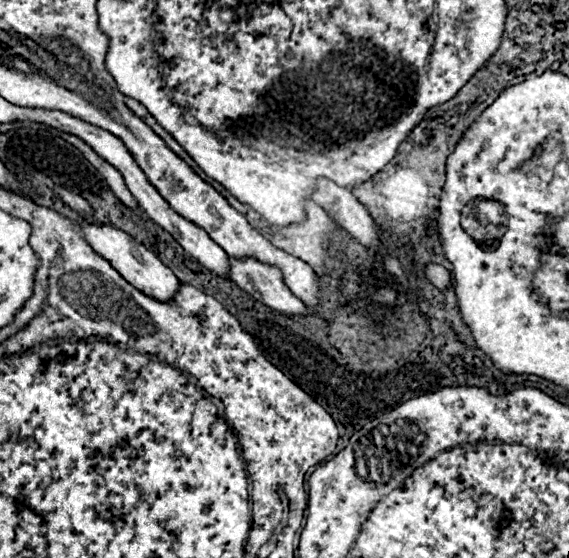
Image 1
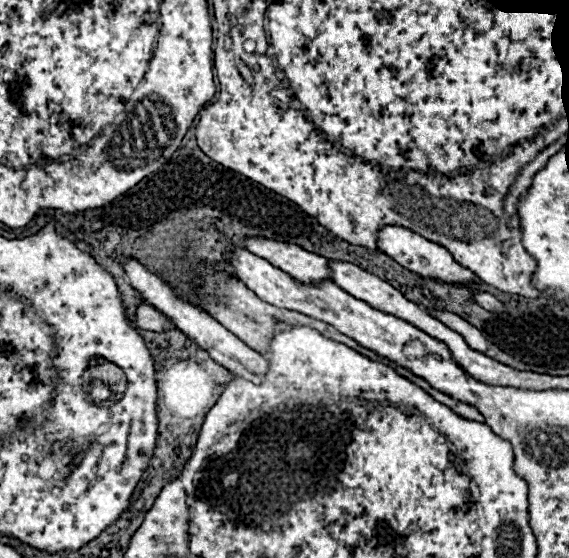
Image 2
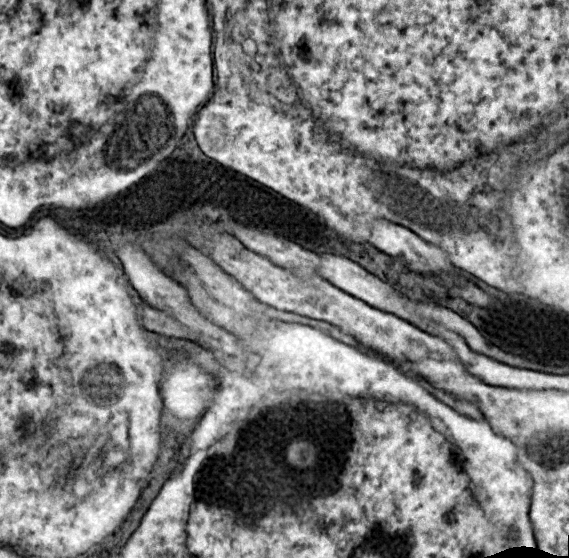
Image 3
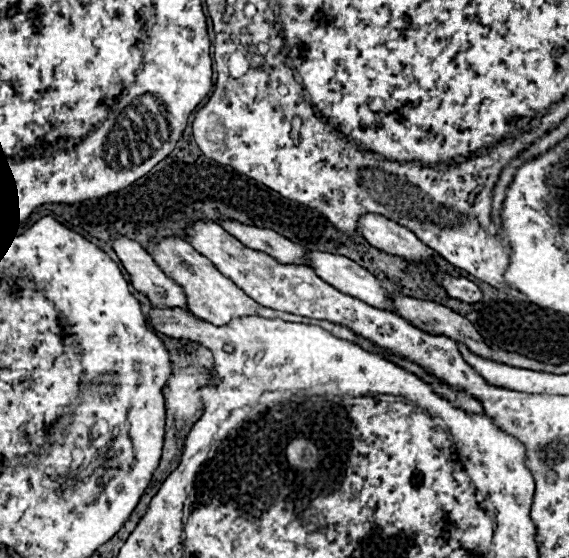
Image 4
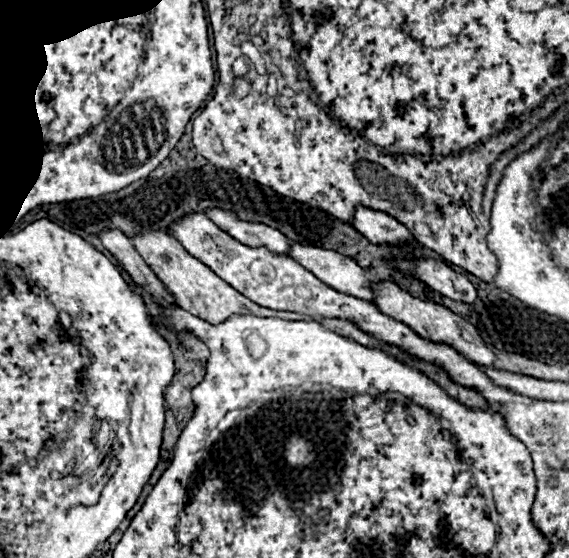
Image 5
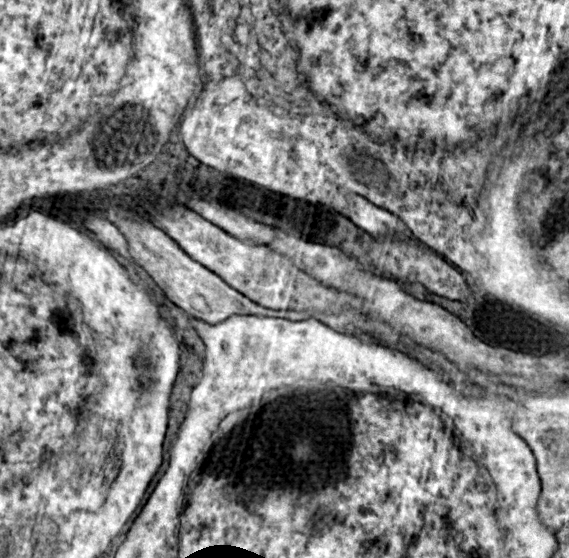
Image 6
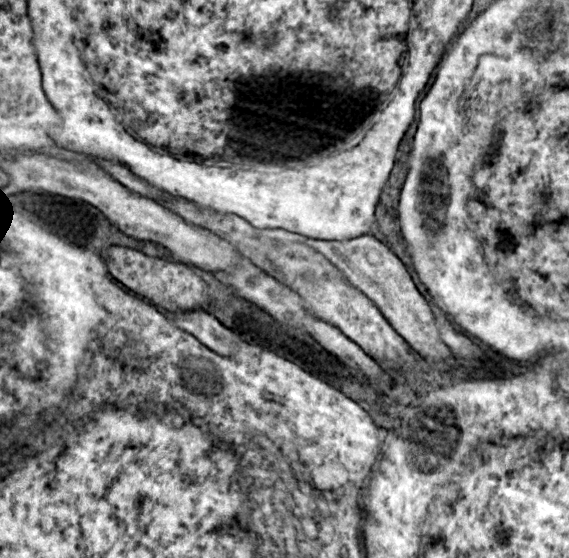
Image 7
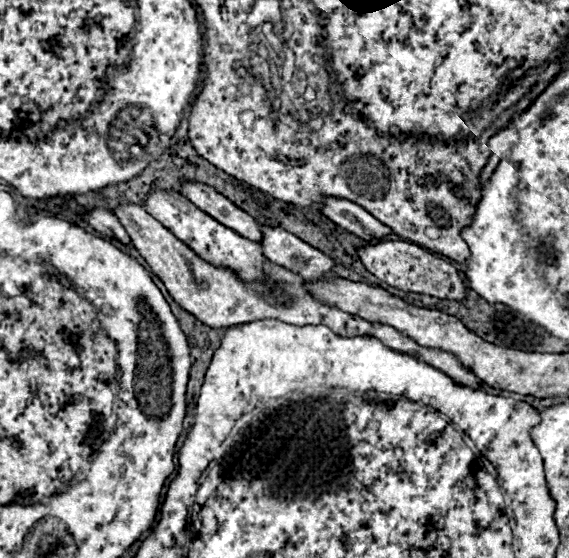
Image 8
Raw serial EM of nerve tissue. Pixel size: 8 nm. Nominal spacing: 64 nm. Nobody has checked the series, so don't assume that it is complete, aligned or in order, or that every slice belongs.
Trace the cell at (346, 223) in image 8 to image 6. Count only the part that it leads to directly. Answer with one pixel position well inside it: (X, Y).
(376, 221)

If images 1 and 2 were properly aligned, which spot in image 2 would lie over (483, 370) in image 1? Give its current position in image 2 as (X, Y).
(71, 234)

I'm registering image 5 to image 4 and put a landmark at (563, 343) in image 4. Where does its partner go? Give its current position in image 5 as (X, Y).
(566, 348)

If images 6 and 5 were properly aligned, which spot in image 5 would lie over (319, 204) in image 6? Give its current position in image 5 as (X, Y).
(318, 208)

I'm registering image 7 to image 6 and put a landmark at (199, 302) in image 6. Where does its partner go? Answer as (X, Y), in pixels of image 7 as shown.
(373, 257)

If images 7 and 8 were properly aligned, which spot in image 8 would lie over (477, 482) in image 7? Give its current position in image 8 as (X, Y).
(83, 94)

